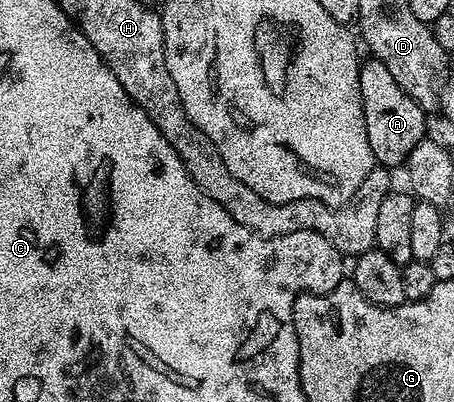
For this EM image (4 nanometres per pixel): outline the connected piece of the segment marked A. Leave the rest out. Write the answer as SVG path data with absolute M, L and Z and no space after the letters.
M367 58L359 65L359 81L361 82L361 102L365 110L365 130L369 134L369 146L375 155L376 165L388 170L395 170L395 167L406 165L408 154L418 146L428 135L427 120L428 113L423 107L389 74L385 62L374 58Z

